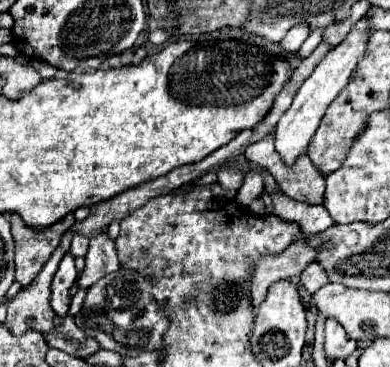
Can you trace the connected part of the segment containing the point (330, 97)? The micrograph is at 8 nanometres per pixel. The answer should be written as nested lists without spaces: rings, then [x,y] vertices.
[[[362,19],[362,21],[358,21],[354,25],[354,29],[350,31],[350,35],[336,49],[332,49],[332,55],[326,55],[318,63],[318,67],[312,71],[312,75],[298,89],[298,93],[296,93],[290,109],[280,117],[280,121],[276,125],[276,131],[274,131],[274,145],[276,145],[276,151],[278,151],[280,159],[284,161],[284,165],[294,165],[296,159],[306,153],[308,143],[310,143],[314,131],[318,129],[318,125],[320,125],[320,121],[324,117],[326,107],[336,99],[336,95],[348,83],[348,77],[354,71],[358,59],[362,59],[362,55],[366,51],[368,37],[370,37],[370,27]]]

